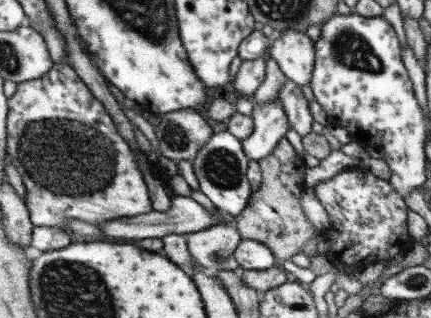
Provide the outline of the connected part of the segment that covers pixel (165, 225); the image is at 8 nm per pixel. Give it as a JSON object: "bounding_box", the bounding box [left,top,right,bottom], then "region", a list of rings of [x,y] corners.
{"bounding_box":[98,194,226,240],"region":[[[174,194],[170,198],[170,207],[164,212],[148,212],[148,214],[140,214],[132,216],[132,218],[114,218],[108,220],[104,224],[98,224],[98,230],[102,230],[104,236],[110,238],[134,238],[134,240],[142,240],[142,238],[160,238],[165,234],[184,234],[194,233],[205,229],[211,229],[214,225],[226,223],[222,217],[222,213],[218,210],[210,212],[201,204],[189,197]]]}

